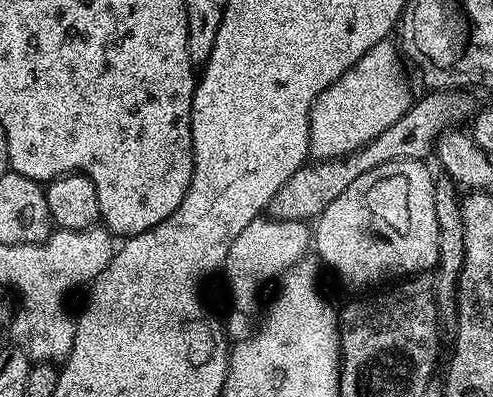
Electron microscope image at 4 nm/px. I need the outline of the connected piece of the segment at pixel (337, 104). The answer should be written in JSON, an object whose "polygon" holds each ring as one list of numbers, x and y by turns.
{"polygon":[[392,39,379,42,371,46,371,50,367,50,367,54,363,54,363,58,359,58,359,62,355,62,355,66,347,70,347,74,331,82,331,86,327,86,327,90,323,90,319,98,315,98,309,115,309,154,314,161,338,160,341,156,358,152,367,142,383,134,387,126,403,118,403,114,409,109,411,95,409,96,409,84,405,81,401,62,403,63,402,53]]}

